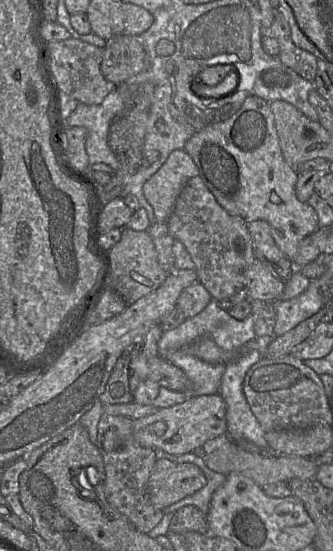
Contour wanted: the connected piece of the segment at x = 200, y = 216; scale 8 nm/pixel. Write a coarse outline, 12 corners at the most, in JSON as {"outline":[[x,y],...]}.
{"outline":[[198,175],[167,221],[220,301],[246,287],[248,223]]}

